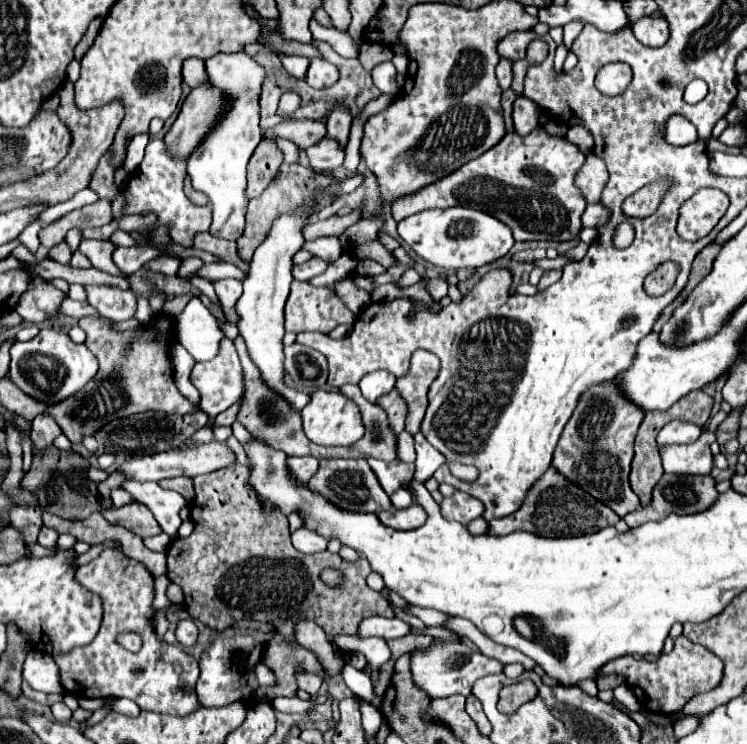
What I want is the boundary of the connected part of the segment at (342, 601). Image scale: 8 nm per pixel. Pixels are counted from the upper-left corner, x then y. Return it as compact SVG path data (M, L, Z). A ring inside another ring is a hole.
M233 435L226 440L226 443L236 454L237 460L232 466L228 466L220 472L212 472L208 476L196 476L194 478L196 496L194 496L192 508L190 508L190 520L194 522L194 532L188 538L176 538L170 544L168 574L166 576L170 578L170 582L176 582L182 586L184 596L186 596L186 600L184 600L186 612L192 618L204 622L206 626L210 626L218 632L232 626L236 620L244 620L244 618L274 622L280 636L276 636L270 642L268 652L266 652L262 662L268 668L272 668L278 682L272 688L260 686L256 692L256 698L258 698L258 702L262 702L262 700L276 698L276 696L294 696L296 694L294 672L296 672L298 662L308 672L316 672L320 676L324 674L316 656L312 652L308 652L306 648L300 648L298 644L292 642L296 620L300 620L300 618L314 620L320 628L324 628L328 638L332 638L336 634L352 634L354 636L358 632L358 624L364 618L376 616L376 614L386 616L386 618L394 618L394 610L392 610L390 602L380 592L374 592L368 588L366 576L372 572L368 560L358 558L354 562L346 562L340 558L340 554L332 554L328 550L318 552L318 554L298 552L290 542L290 528L288 528L286 516L280 516L280 512L264 512L264 502L260 500L260 496L256 496L256 490L250 484L249 460L242 444ZM326 566L336 566L346 574L346 588L344 590L330 590L328 586L322 584L320 572Z

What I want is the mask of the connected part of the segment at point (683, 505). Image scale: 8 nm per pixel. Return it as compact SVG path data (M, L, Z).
M664 474L654 492L652 492L652 500L650 504L630 512L624 516L626 524L630 528L636 528L644 522L650 522L650 520L662 520L666 518L668 514L672 512L678 512L678 514L696 514L696 512L702 512L704 508L710 508L714 504L714 500L718 498L718 490L716 490L716 480L706 474L706 476L676 476L676 474Z

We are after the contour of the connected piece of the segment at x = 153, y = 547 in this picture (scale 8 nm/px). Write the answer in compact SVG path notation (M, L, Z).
M164 532L158 534L158 536L154 536L154 538L146 538L144 540L146 548L154 552L166 552L166 548L168 548L170 542L172 542L172 538L168 534L164 534Z

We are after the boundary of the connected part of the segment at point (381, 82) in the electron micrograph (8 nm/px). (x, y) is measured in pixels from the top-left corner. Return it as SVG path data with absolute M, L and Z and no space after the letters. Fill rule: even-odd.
M384 62L384 64L378 64L374 70L372 70L372 78L374 78L374 84L376 88L382 92L382 94L388 94L388 96L394 96L398 94L398 84L396 84L396 68L392 62Z

